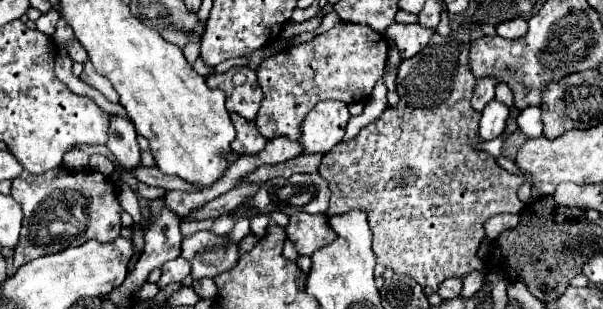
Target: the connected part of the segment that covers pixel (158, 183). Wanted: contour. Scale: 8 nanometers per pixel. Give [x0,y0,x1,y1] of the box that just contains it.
[134,167,196,191]

